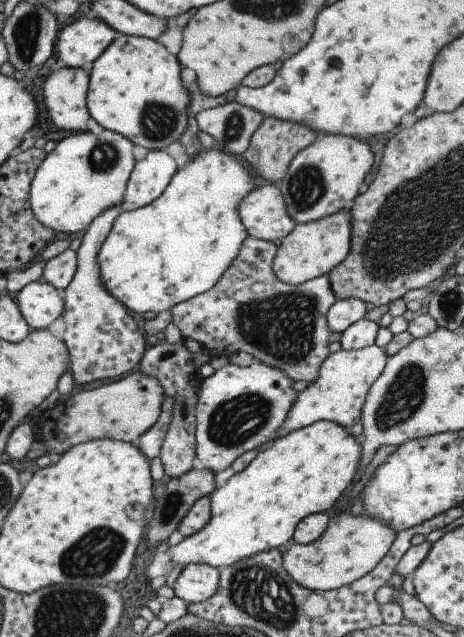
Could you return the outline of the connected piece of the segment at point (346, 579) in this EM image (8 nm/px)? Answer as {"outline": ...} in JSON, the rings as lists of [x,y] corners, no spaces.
{"outline":[[[341,512],[330,521],[327,532],[318,541],[309,544],[295,543],[285,551],[283,564],[293,580],[317,591],[337,590],[363,578],[386,556],[397,536],[391,526],[379,522],[365,512],[353,515]]]}

